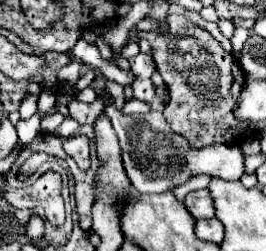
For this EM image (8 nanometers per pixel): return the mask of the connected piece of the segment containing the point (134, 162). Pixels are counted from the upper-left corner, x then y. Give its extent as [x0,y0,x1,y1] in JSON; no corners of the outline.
[103,102,245,194]

